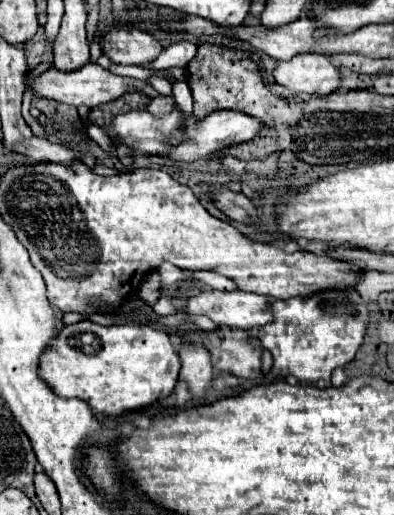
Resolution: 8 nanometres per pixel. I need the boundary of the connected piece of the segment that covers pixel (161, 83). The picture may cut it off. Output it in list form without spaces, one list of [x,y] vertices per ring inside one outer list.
[[[151,69],[151,78],[149,80],[149,83],[157,91],[165,91],[167,92],[167,96],[173,96],[172,84],[169,82],[168,79],[162,78],[159,73],[159,70]]]

